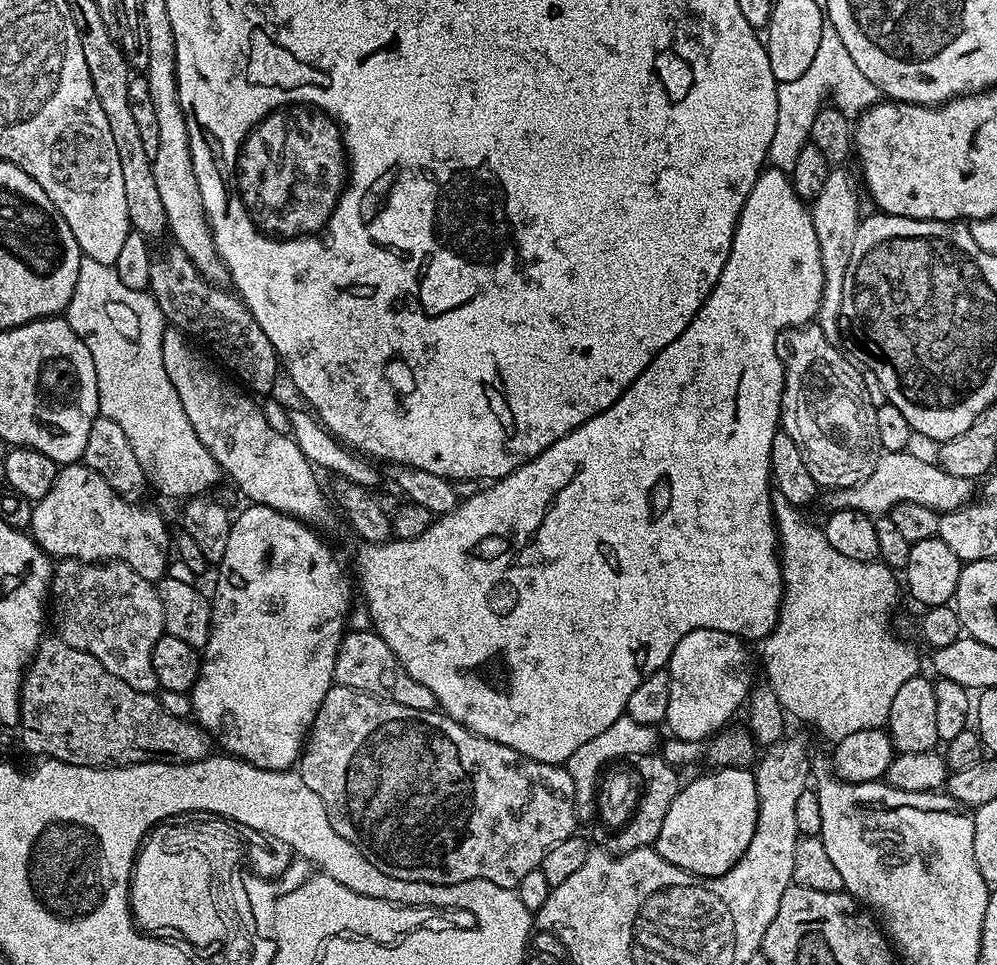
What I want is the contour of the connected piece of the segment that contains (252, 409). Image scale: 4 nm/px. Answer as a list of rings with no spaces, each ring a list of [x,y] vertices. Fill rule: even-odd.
[[[171,326],[165,327],[162,338],[162,366],[166,366],[166,378],[170,378],[174,390],[178,390],[178,402],[182,402],[186,418],[190,418],[190,426],[194,426],[194,434],[198,434],[198,438],[202,438],[202,446],[206,446],[210,454],[214,454],[221,473],[226,474],[227,479],[229,476],[240,487],[245,501],[265,504],[276,512],[293,516],[298,522],[322,519],[326,492],[320,489],[320,484],[316,481],[317,469],[304,457],[302,450],[298,450],[291,435],[274,430],[261,412],[261,405],[257,401],[252,401],[255,399],[241,391],[235,383],[227,384],[204,361],[203,355],[205,356],[205,353],[183,332]]]

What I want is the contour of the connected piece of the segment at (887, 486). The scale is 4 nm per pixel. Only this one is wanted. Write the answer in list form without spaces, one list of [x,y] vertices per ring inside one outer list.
[[[912,450],[884,452],[878,458],[878,466],[874,466],[874,474],[870,474],[870,478],[858,482],[858,486],[835,489],[834,504],[836,508],[858,510],[873,518],[891,513],[892,508],[902,502],[930,506],[930,510],[943,514],[973,503],[977,495],[976,487],[977,481],[970,478],[954,478],[954,474],[946,474],[946,470],[942,470],[939,463],[932,461],[931,464],[930,461],[915,456]]]

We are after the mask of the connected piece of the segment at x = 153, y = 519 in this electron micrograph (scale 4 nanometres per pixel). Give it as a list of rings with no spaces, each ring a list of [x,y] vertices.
[[[82,462],[66,464],[57,471],[54,486],[50,486],[46,498],[33,503],[30,535],[50,558],[129,564],[134,570],[138,570],[138,574],[142,574],[142,578],[159,582],[169,571],[170,527],[168,528],[162,513],[136,503],[140,502],[121,496],[108,485],[106,478],[100,477]]]

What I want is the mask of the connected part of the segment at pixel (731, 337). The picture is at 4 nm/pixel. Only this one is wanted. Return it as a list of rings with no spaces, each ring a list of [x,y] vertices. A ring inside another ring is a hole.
[[[769,167],[760,173],[760,177],[754,182],[754,190],[750,190],[750,194],[742,206],[740,217],[736,223],[736,233],[730,246],[730,254],[726,258],[726,266],[722,270],[714,290],[708,295],[708,301],[700,307],[698,314],[694,314],[690,326],[686,326],[686,330],[682,330],[682,334],[678,334],[678,338],[674,342],[670,342],[670,346],[663,348],[652,359],[650,366],[646,366],[646,370],[642,370],[642,374],[638,374],[636,381],[617,398],[614,406],[610,406],[602,414],[590,418],[570,434],[558,438],[558,442],[554,442],[545,452],[535,456],[529,464],[523,464],[512,475],[504,476],[498,481],[481,487],[480,492],[474,494],[473,497],[461,499],[454,511],[437,515],[431,526],[426,530],[426,534],[418,534],[418,538],[410,538],[409,540],[393,538],[387,544],[361,543],[359,545],[360,549],[356,552],[356,576],[354,572],[354,580],[358,585],[359,595],[360,592],[364,595],[362,604],[369,610],[369,616],[372,619],[371,627],[383,638],[386,646],[390,646],[390,650],[394,650],[394,654],[400,665],[406,670],[406,674],[410,674],[410,678],[414,678],[414,682],[422,682],[422,686],[427,686],[430,689],[430,694],[434,694],[439,711],[443,712],[445,716],[449,716],[454,722],[466,726],[474,734],[490,738],[502,746],[510,746],[526,758],[564,766],[567,765],[570,754],[574,754],[574,750],[578,750],[578,746],[590,742],[590,738],[602,734],[602,730],[606,730],[606,726],[610,726],[610,722],[614,722],[620,716],[625,715],[630,694],[634,694],[634,690],[638,690],[638,686],[642,686],[642,682],[646,682],[646,678],[650,678],[650,674],[661,671],[667,665],[668,659],[672,657],[674,646],[678,646],[678,642],[682,642],[682,638],[686,638],[686,634],[690,634],[695,628],[722,630],[726,634],[734,634],[740,637],[745,642],[751,642],[751,640],[763,641],[764,637],[769,636],[776,629],[776,623],[780,617],[780,603],[784,597],[784,575],[780,569],[776,519],[772,513],[774,485],[772,482],[772,467],[770,466],[770,450],[774,446],[774,434],[778,431],[780,399],[784,393],[782,387],[784,374],[783,371],[778,370],[776,359],[776,336],[783,328],[798,328],[813,323],[820,310],[823,289],[822,254],[818,250],[818,234],[814,234],[814,222],[812,221],[809,205],[801,200],[800,195],[794,190],[787,171]]]

